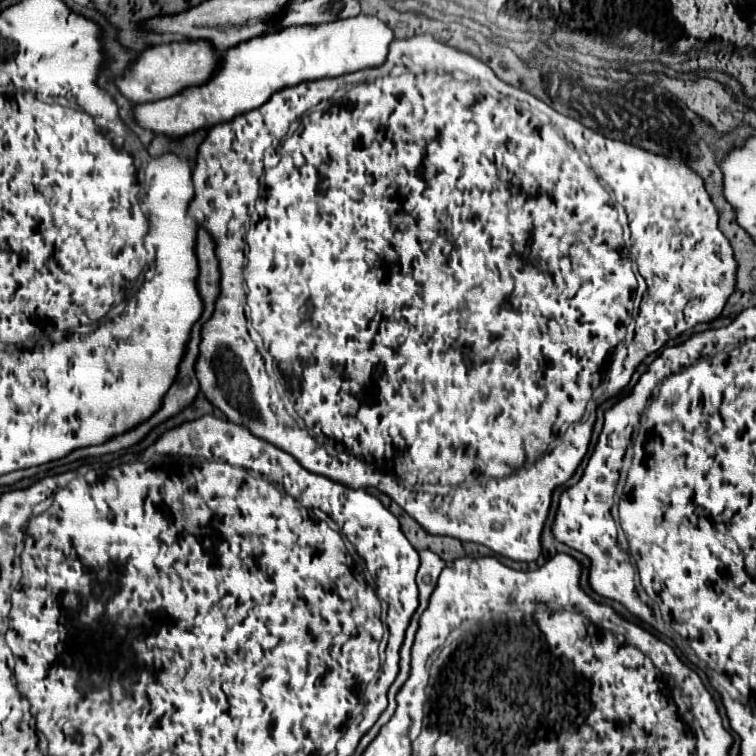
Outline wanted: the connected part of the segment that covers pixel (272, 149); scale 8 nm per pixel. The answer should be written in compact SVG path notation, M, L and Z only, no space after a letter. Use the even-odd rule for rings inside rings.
M418 35L418 37L412 37L412 39L408 39L408 41L394 41L394 43L392 43L392 45L390 45L390 55L388 55L388 61L386 61L386 65L382 65L382 67L376 67L376 69L364 69L364 71L358 71L358 73L350 73L350 75L344 75L344 77L336 77L336 79L318 79L318 81L310 81L310 83L298 83L298 87L286 87L286 89L282 89L282 91L278 91L278 93L274 93L274 95L272 95L272 97L270 97L270 101L268 101L268 103L264 103L264 105L262 105L262 107L258 107L258 109L254 109L254 111L250 111L250 113L244 113L244 115L238 115L238 117L234 117L234 119L232 119L232 121L228 121L228 123L222 123L222 125L214 125L214 127L212 127L212 129L208 129L208 135L206 135L206 139L204 139L204 141L202 141L202 145L200 145L200 149L198 149L198 161L196 161L196 169L194 169L194 215L196 215L196 221L198 221L198 223L200 223L200 225L202 225L202 227L206 227L206 229L208 229L208 233L210 233L210 235L212 235L212 239L214 239L214 245L216 245L216 257L218 257L218 263L220 263L220 293L218 293L218 299L216 299L216 309L214 309L214 313L212 313L212 317L210 317L210 319L208 319L208 321L206 321L206 323L204 323L204 325L202 325L202 341L200 341L200 355L198 355L198 359L196 359L196 363L194 363L194 371L196 371L196 377L198 377L198 383L200 383L200 391L202 391L202 393L204 393L204 395L206 395L206 399L208 399L208 401L210 401L210 403L212 403L212 405L216 405L216 407L218 407L218 409L220 409L220 411L222 411L222 413L224 413L224 415L226 415L226 417L228 417L228 421L234 421L234 423L242 423L242 425L246 425L246 427L248 427L248 429L250 429L250 431L252 431L252 433L254 433L254 435L256 435L256 437L260 437L260 439L266 439L266 441L270 441L270 443L272 443L272 445L276 445L276 447L280 447L280 449L282 449L282 451L286 451L286 453L290 453L290 455L294 455L294 457L296 457L296 459L298 459L298 463L300 463L300 465L302 465L302 467L304 467L304 469L308 469L308 471L310 471L310 473L318 473L318 475L324 475L324 477L328 477L328 479L332 479L332 481L336 481L336 483L342 483L342 485L346 485L346 487L350 487L350 489L366 489L366 487L374 487L374 489L380 489L380 491L382 491L382 493L386 493L386 495L388 495L388 497L390 497L390 499L392 499L392 501L396 501L396 503L398 503L398 505L400 505L400 507L402 507L402 509L404 509L404 511L406 511L406 513L408 513L408 515L410 515L410 517L412 517L412 519L416 519L416 521L418 521L418 523L420 523L420 525L422 525L422 529L424 529L424 531L428 531L428 533L432 533L432 535L448 535L448 537L454 537L454 539L460 539L460 541L472 541L472 543L480 543L480 545L486 545L486 547L490 547L490 549L492 549L492 551L494 551L494 553L498 553L498 555L502 555L502 557L508 557L508 559L514 559L514 561L536 561L536 559L538 559L538 555L540 555L540 533L542 533L542 527L544 527L544 519L546 519L546 515L548 515L548 509L550 509L550 501L552 501L552 491L554 491L554 487L556 487L556 485L560 485L560 483L564 483L564 481L568 481L568 479L570 479L570 477L572 477L572 475L574 475L574 471L576 471L576 467L578 467L578 465L580 465L580 461L582 461L582 457L584 457L584 455L586 455L586 451L588 451L588 443L590 443L590 433L592 433L592 425L594 425L594 419L588 419L588 421L586 421L586 425L582 425L582 427L580 427L580 429L578 429L578 431L566 431L566 429L568 429L568 427L570 427L570 425L572 425L572 423L574 423L574 425L576 425L576 423L580 423L580 419L582 419L582 417L584 417L584 411L586 411L586 405L588 405L588 401L590 401L590 397L592 397L592 393L594 393L594 389L596 389L596 387L598 387L598 385L600 385L600 383L602 383L602 379L604 379L604 377L606 377L606 373L608 373L608 369L610 369L610 363L612 363L612 355L614 355L614 349L616 349L616 347L618 347L618 345L620 345L620 343L624 343L624 339L626 339L626 333L628 333L628 325L630 325L630 315L632 315L632 295L634 295L634 291L636 291L636 275L634 275L634 273L632 273L632 263L630 263L630 259L628 259L628 257L626 257L626 255L624 255L624 253L622 253L622 227L620 227L620 223L618 223L618 213L616 213L616 209L614 209L614 201L612 201L612 195L610 195L610 193L608 193L608 191L606 191L606 189L604 189L604 187L602 187L602 185L600 185L600 181L598 181L598 177L596 177L596 175L598 175L598 177L600 177L600 179L602 179L602 181L604 181L604 183L608 183L608 185L610 185L610 189L612 189L612 191L614 191L614 195L616 195L616 199L618 199L618 201L620 201L620 203L622 203L622 205L624 205L624 209L626 209L626 215L628 215L628 221L630 221L630 231L632 231L632 237L630 237L630 243L632 243L632 247L630 247L630 251L632 251L632 253L634 253L634 257L636 257L636 263L638 263L638 271L640 271L640 275L642 275L642 277L644 277L644 281L646 281L646 285L648 285L648 289L646 289L646 293L644 293L644 297L642 297L642 303L640 303L640 313L638 313L638 319L636 319L636 331L634 331L634 339L632 339L632 341L630 341L630 343L628 343L628 355L626 355L626 359L624 359L624 365L622 365L622 371L620 371L620 373L618 373L618 375L612 375L612 381L610 381L610 377L608 377L608 387L610 387L610 389L602 389L602 391L604 391L604 393L608 393L608 395L610 395L610 393L614 393L614 391L616 391L616 393L618 393L618 391L620 391L620 389L622 389L622 385L628 385L628 381L630 381L630 377L632 377L632 373L634 373L634 369L636 369L636 365L640 365L640 363L642 363L642 359L644 359L644 357L648 357L648 355L650 355L650 353L654 353L654 351L658 351L658 349L660 349L660 347L662 347L662 345L664 345L664 343L666 343L666 341L668 341L668 339L674 339L674 337L678 337L678 335L680 335L680 333L684 333L684 331L688 331L688 329L692 329L692 327L694 327L694 325L696 325L696 323L710 323L710 321L712 321L712 319L718 319L718 317L720 317L720 313L722 313L722 309L724 309L724 305L726 305L726 301L728 301L728 297L730 297L730 295L732 295L732 291L734 291L734 287L736 287L736 261L734 261L734 257L732 257L732 247L730 247L730 243L728 243L728 239L726 239L726 237L724 237L724 233L722 233L722 231L720 231L720 229L718 229L718 211L716 211L716 207L714 207L714 203L712 203L712 199L710 199L710 195L708 195L708 193L706 193L706 189L704 189L704 181L702 181L702 179L700 179L700 177L698 177L698 175L696 175L696 173L694 173L694 171L692 171L692 169L690 169L690 167L686 167L686 163L682 163L682 161L676 161L676 159L668 159L668 157L660 157L660 155L654 155L654 153L650 153L650 151L644 151L644 149L640 149L640 147L634 147L634 145L628 145L628 143L622 143L622 141L612 141L612 139L606 139L606 137L602 137L602 135L600 135L600 133L594 133L594 131L590 131L590 129L588 129L588 127L584 127L584 125L582 125L582 123L578 123L578 121L576 121L576 119L572 119L572 117L566 117L566 115L560 115L560 113L556 113L556 111L554 111L554 109L550 109L550 107L548 107L548 105L546 105L546 103L542 103L542 101L540 101L540 99L536 99L536 97L532 97L532 95L530 95L530 93L526 93L526 91L522 91L522 89L516 89L516 87L512 87L512 85L508 85L508 83L504 83L504 81L500 81L500 79L498 79L498 77L496 77L496 75L494 75L494 71L492 71L492 69L490 69L490 67L488 67L488 65L486 65L486 63L482 63L482 61L480 61L480 59L476 59L476 57L472 57L472 55L468 55L468 53L462 53L462 51L458 51L458 49L452 49L452 47L448 47L448 45L444 45L444 43L438 43L438 41L436 41L436 39L434 39L434 37L430 37L430 35ZM394 65L404 65L404 67L406 67L406 70L407 70L407 69L408 69L408 71L406 71L406 73L402 73L402 75L398 75L398 77L394 77L394 75L390 75L390 69L392 69L392 67L394 67ZM322 101L328 101L328 107L324 107L324 109L318 109L318 111L310 111L310 109L312 109L312 107L314 107L314 105L318 105L318 103L322 103ZM296 119L300 119L300 125L298 125L298 131L294 131L294 133L292 133L292 137L288 137L288 139L286 139L286 141L284 141L284 143L282 143L282 137L284 137L284 135L286 135L286 133L288 133L288 127L290 127L290 123L294 123L294 121L296 121ZM574 143L576 143L576 149L578 149L578 151L582 151L582 153L586 153L586 155L588 155L588 157L590 157L590 163L592 163L592 169L594 169L594 171L596 171L596 173L594 173L594 171L592 171L592 169L590 169L590 167L588 167L588 165L586 165L586 163L584 163L584 161L582 161L582 159L580 159L580 153L578 153L578 151L574 151L574 147L572 147L572 145L574 145ZM250 205L254 205L254 211L252 211L252 215L250 215L250 213L249 213L249 209L248 209L248 207L250 207ZM246 243L248 243L248 245L250 245L250 261L248 261L248 265L246 265L246 285L248 285L248 306L249 306L249 307L250 307L250 318L251 318L251 325L250 325L250 326L251 326L251 328L252 328L252 331L253 331L253 332L254 332L254 331L256 331L256 332L257 332L257 335L259 335L259 336L260 336L260 337L262 337L262 343L264 343L264 349L266 349L266 351L268 351L268 353L270 353L270 357L274 357L274 371L276 371L276 375L278 375L278 377L280 377L280 379L282 379L282 385L284 385L284 388L283 388L283 387L282 387L282 388L279 388L279 387L278 387L278 389L276 389L276 383L274 383L274 381L272 381L272 379L270 379L270 377L268 377L268 373L266 373L266 369L264 369L264 357L262 357L262 355L260 355L260 353L258 353L258 349L256 349L256 343L254 343L254 341L252 341L252 339L250 339L250 333L248 333L248 319L247 319L247 317L246 317L246 313L244 313L244 309L246 309L246 285L245 285L245 282L244 282L244 277L243 277L243 269L244 269L244 261L245 261L245 251L246 251L246 250L247 250L247 248L248 248L248 246L247 246L247 244L246 244ZM299 423L306 423L306 428L302 428L302 427L301 427L301 425L300 425L300 424L299 424ZM556 435L558 435L558 437L560 437L560 443L558 443L558 445L556 445L556 447L554 447L554 449L552 449L552 451L550 451L550 455L548 455L548 473L550 473L550 475L542 475L542 457L538 457L538 451L540 451L540 455L544 455L544 453L546 453L546 447L549 447L549 445L550 445L550 443L552 443L552 441L554 441L554 437L556 437ZM398 451L400 451L400 453L402 453L402 457L400 457L400 465L398 465L398 467L396 467L396 459L394 459L394 457L396 457L396 453L398 453ZM388 459L392 459L392 461L394 461L394 473L392 473L392 469L390 469L390 471L386 471L386 467L388 467Z

